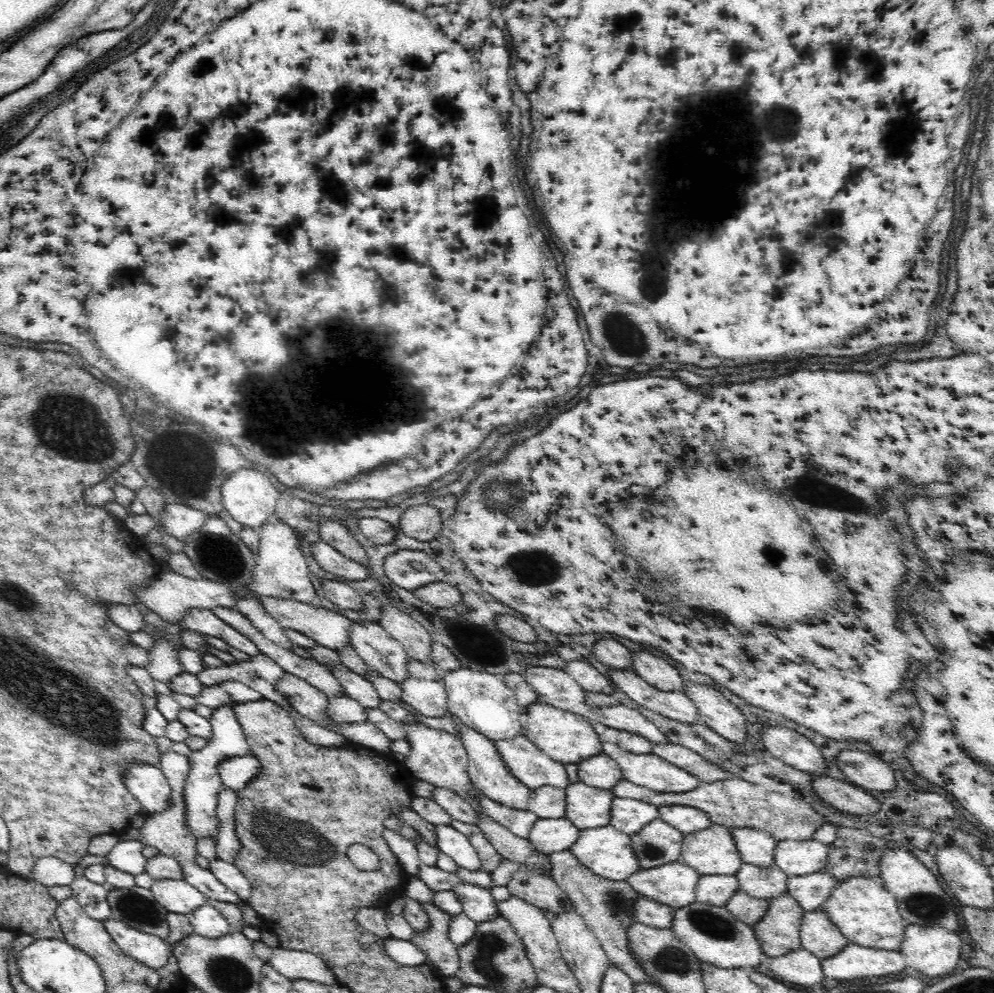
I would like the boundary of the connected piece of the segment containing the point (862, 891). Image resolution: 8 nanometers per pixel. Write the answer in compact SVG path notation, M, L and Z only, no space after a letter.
M880 875L839 881L821 910L830 917L848 943L890 952L900 951L907 926L900 914L897 900L886 890Z

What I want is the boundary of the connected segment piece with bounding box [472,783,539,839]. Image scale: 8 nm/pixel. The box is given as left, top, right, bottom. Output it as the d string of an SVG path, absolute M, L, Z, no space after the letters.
M472 783L472 795L476 795L478 805L486 815L491 816L494 821L512 831L516 836L528 838L534 823L539 819L532 811L518 810L495 803L491 798L484 795Z

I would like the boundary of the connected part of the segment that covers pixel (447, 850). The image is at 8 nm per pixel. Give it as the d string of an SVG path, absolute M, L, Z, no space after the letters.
M440 825L434 827L434 830L440 851L454 859L458 866L470 872L482 871L480 857L466 836L450 825Z

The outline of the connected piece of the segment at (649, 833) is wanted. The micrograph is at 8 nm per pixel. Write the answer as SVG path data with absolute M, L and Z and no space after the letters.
M660 817L631 836L634 854L642 869L656 868L669 862L682 861L684 834L666 824Z

